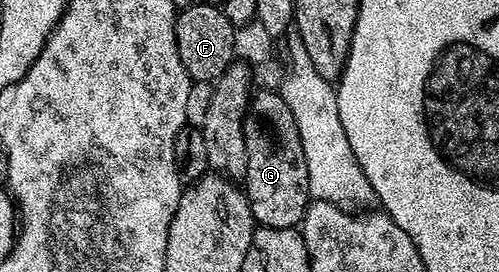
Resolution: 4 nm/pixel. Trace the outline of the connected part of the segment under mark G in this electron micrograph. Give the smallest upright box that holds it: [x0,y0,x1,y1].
[243,89,311,229]

